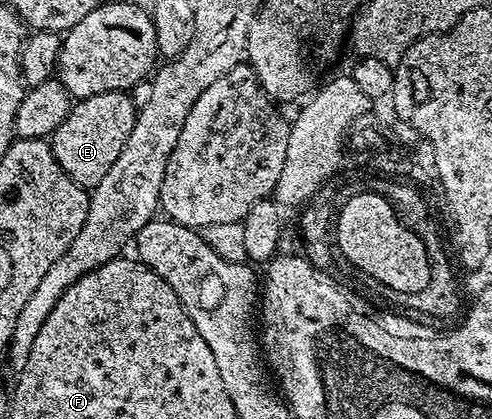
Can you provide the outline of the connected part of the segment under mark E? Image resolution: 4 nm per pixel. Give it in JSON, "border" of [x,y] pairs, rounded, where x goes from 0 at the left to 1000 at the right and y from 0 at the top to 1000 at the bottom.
{"border":[[[246,217],[169,234],[110,320],[116,382],[163,442],[205,442],[230,420],[232,406],[250,387],[280,308],[276,251],[260,232],[266,229]]]}

